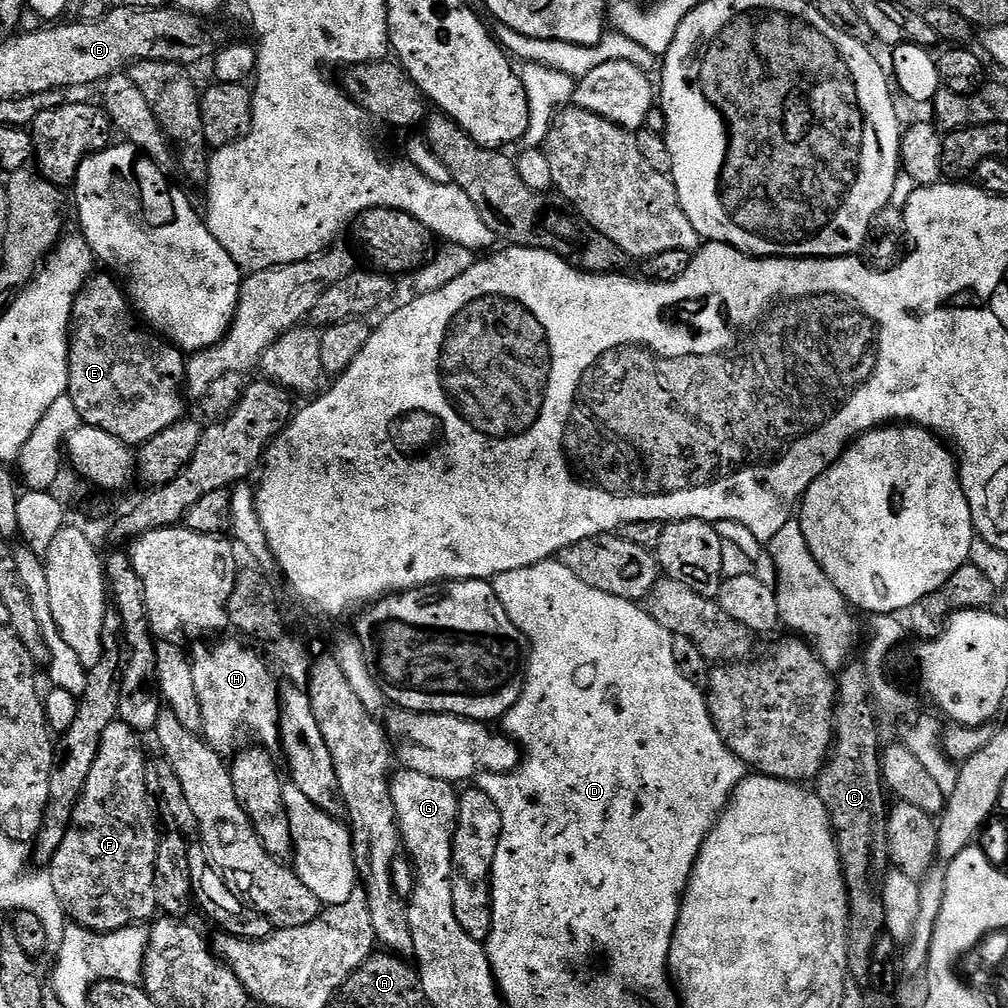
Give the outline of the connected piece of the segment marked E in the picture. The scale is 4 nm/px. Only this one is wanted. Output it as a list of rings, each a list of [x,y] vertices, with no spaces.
[[[93,275],[77,294],[76,305],[72,307],[66,395],[73,400],[84,424],[106,430],[106,434],[114,434],[114,438],[123,444],[139,446],[162,434],[162,430],[168,426],[174,426],[185,419],[184,396],[180,393],[180,387],[184,384],[184,375],[189,375],[190,368],[185,353],[176,344],[151,331],[140,332],[137,313],[125,289],[116,285],[115,275],[107,275]]]

